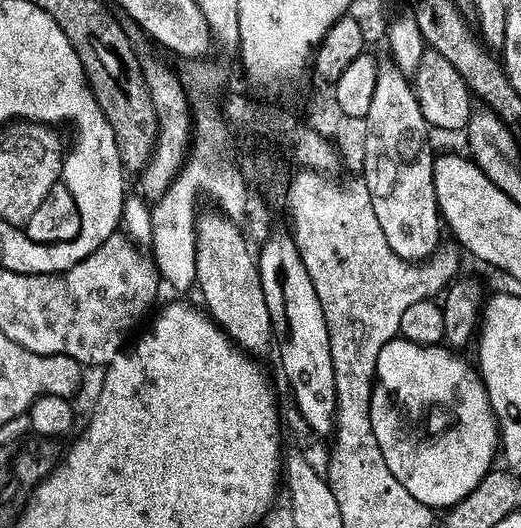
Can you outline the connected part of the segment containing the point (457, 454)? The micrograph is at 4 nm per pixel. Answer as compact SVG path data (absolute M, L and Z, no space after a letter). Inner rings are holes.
M402 336L385 344L380 359L377 361L377 381L374 383L371 395L372 422L373 431L376 432L382 455L385 456L385 463L389 464L393 476L405 486L406 491L414 499L419 500L423 505L430 506L435 512L446 511L448 508L457 505L461 500L465 500L465 496L473 493L481 484L481 480L485 480L485 476L491 473L496 465L495 454L497 458L501 450L499 419L495 417L495 409L491 406L490 396L487 395L487 383L483 381L480 371L472 363L471 366L463 359L463 356L450 348L444 348L442 345L422 346L421 344L413 344Z

